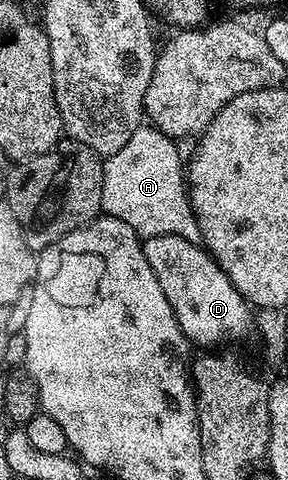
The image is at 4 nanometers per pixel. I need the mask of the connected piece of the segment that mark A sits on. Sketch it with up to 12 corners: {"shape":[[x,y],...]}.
{"shape":[[138,127],[100,174],[103,212],[137,237],[200,228],[177,142]]}

